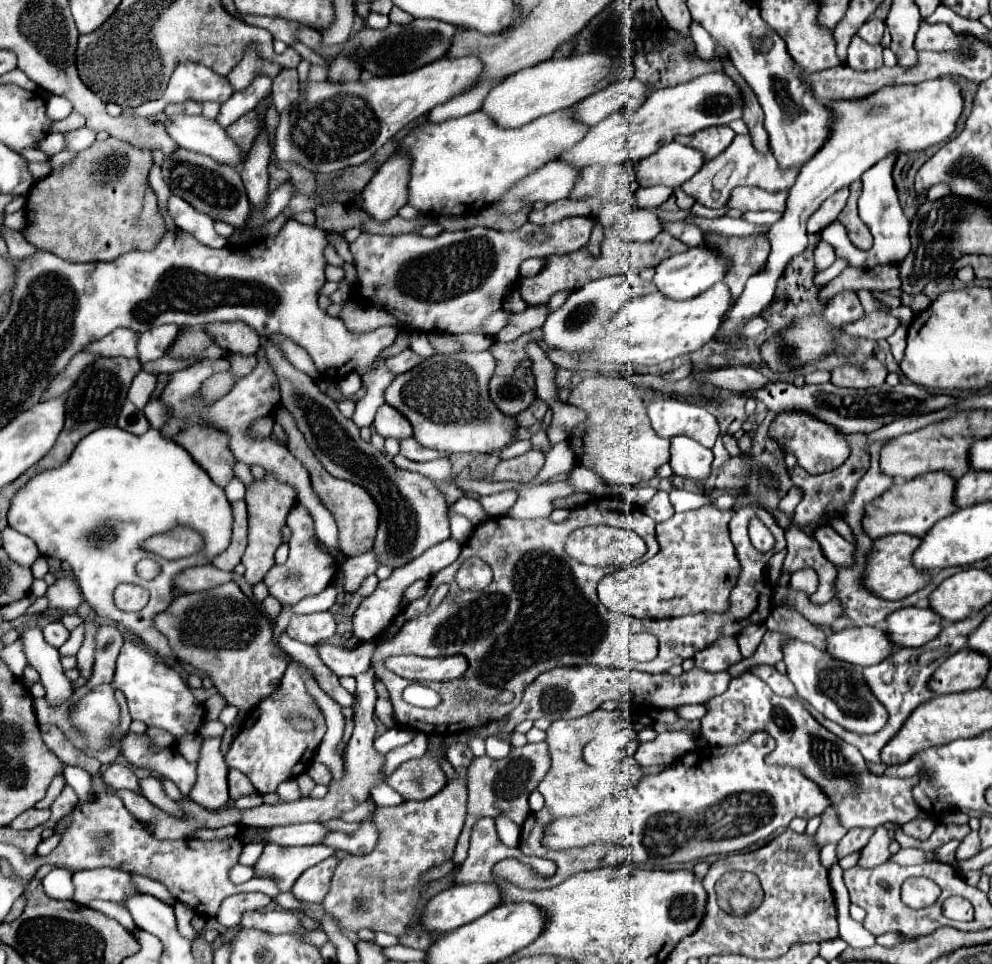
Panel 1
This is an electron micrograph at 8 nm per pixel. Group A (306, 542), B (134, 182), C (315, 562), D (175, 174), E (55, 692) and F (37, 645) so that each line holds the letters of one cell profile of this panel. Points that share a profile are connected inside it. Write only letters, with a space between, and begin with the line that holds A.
A C
B
D
E F

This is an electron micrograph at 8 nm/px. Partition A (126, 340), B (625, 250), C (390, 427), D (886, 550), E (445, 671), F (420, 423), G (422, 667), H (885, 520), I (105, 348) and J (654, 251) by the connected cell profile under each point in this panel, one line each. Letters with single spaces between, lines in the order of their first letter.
A I
B J
C
D
E G
F
H

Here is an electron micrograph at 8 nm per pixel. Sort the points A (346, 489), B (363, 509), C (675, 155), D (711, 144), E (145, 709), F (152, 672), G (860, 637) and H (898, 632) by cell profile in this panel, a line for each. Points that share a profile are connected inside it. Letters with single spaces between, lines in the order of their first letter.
A B
C
D
E F
G
H

